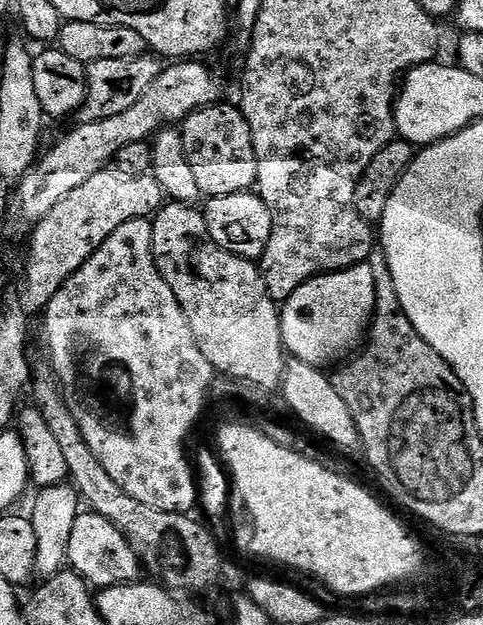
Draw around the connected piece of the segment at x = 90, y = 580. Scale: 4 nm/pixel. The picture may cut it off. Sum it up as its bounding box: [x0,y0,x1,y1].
[68,512,144,591]

